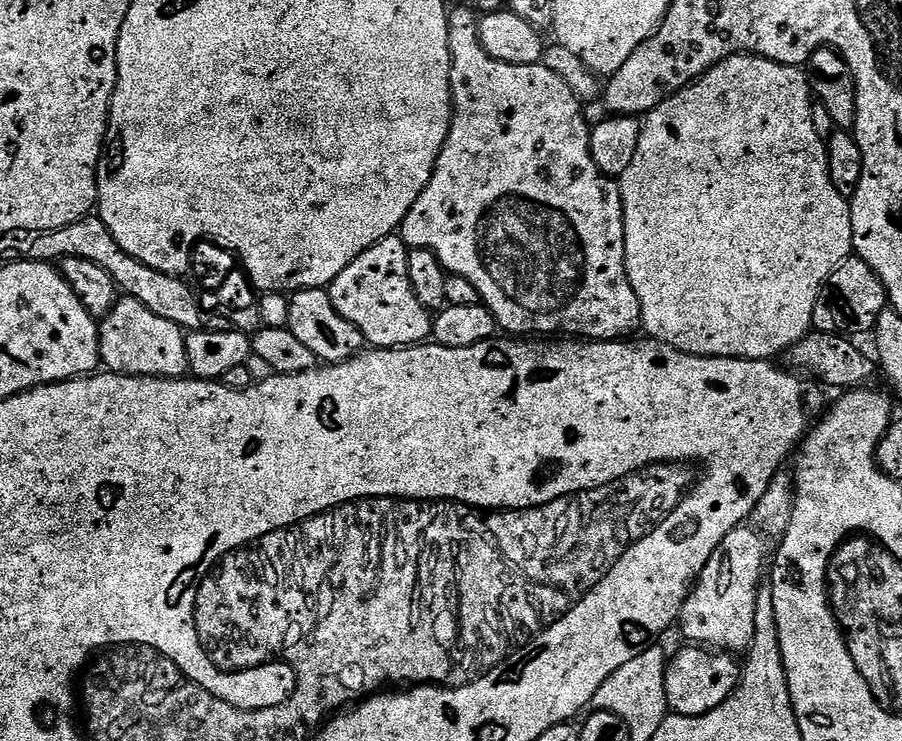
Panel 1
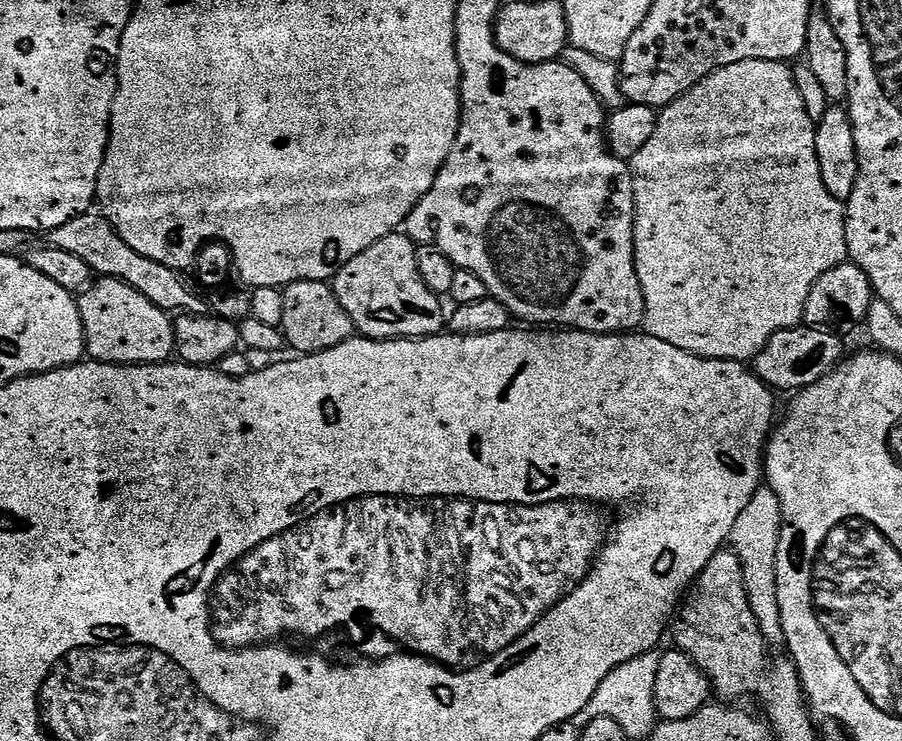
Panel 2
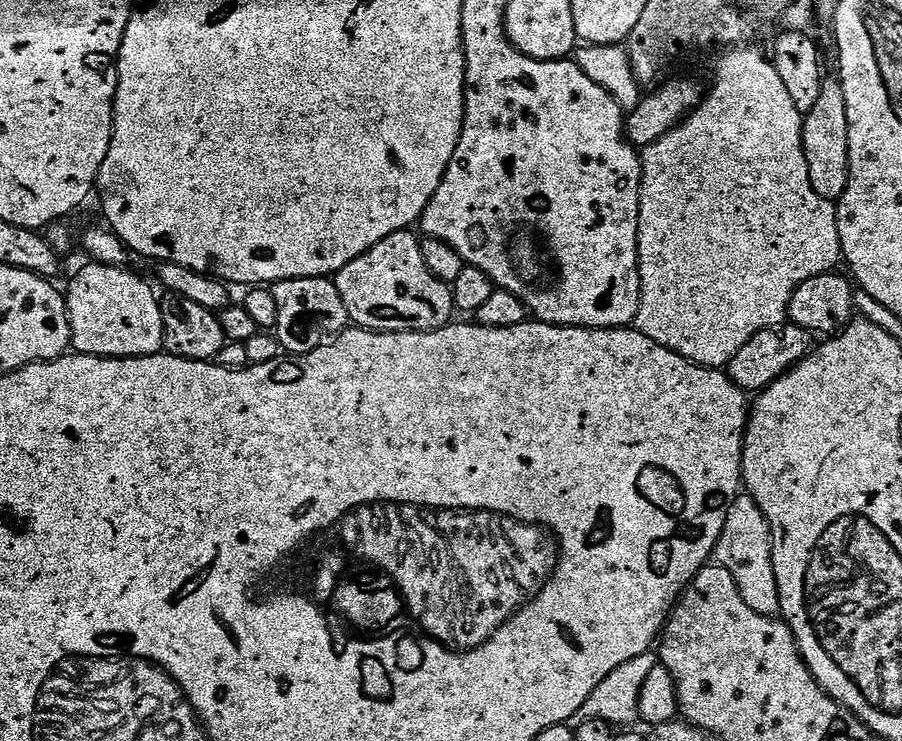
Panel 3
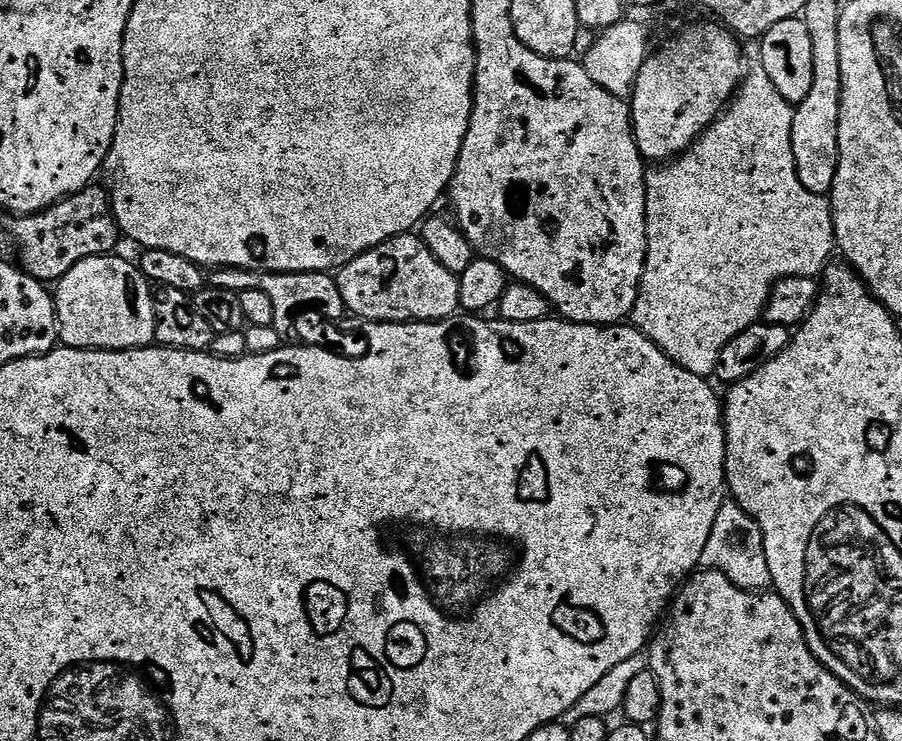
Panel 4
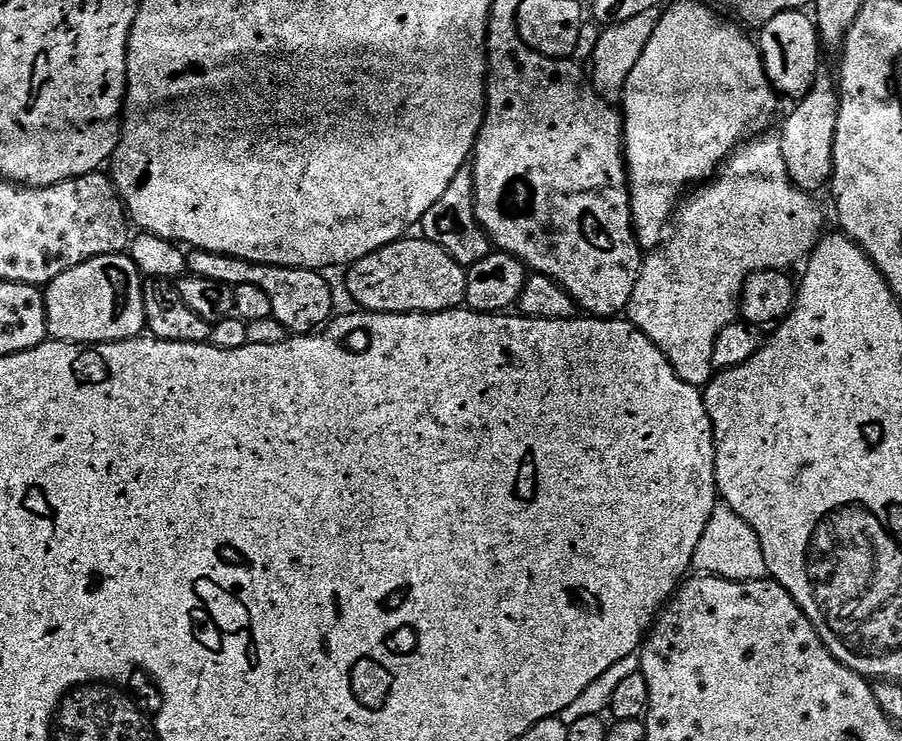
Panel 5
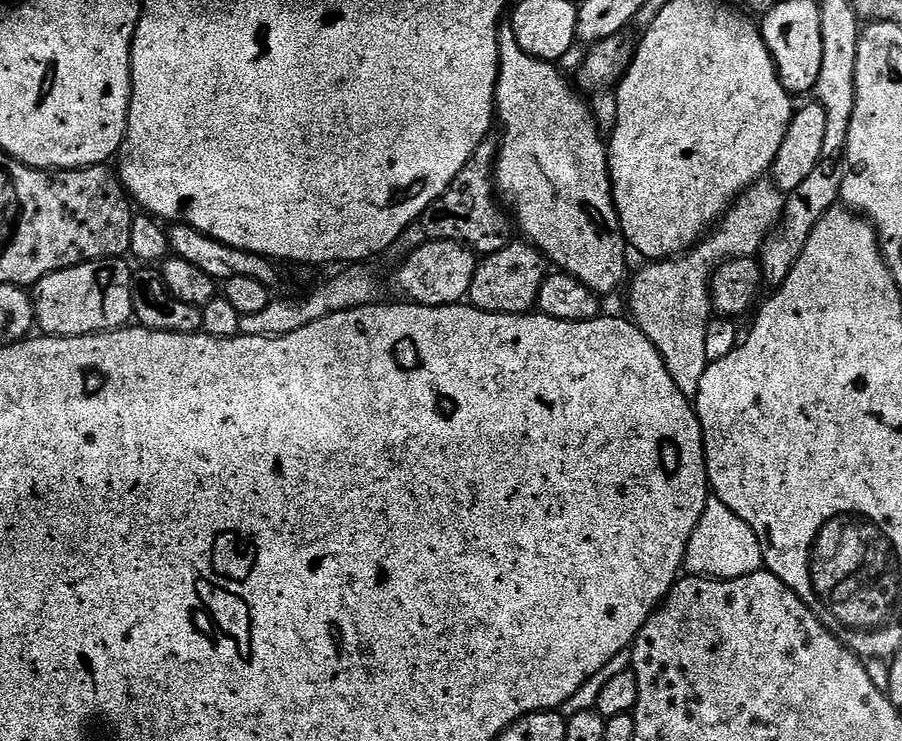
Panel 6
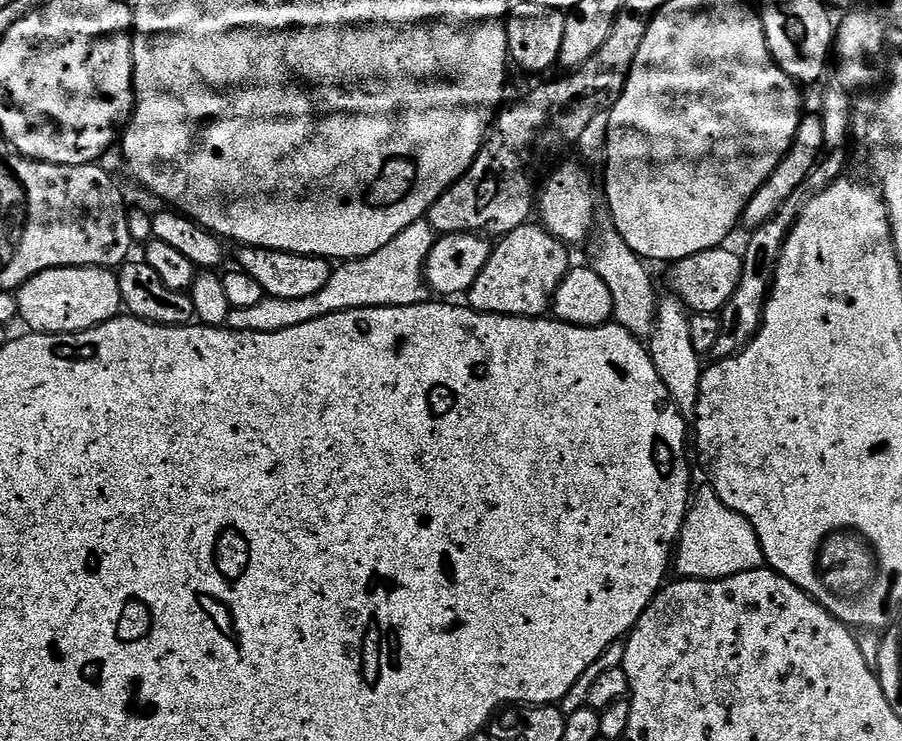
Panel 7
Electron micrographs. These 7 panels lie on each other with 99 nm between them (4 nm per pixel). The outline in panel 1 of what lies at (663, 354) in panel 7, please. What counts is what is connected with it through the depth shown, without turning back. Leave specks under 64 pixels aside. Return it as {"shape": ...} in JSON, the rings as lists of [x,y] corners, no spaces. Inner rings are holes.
{"shape":[[[741,54],[732,56],[729,60],[718,62],[703,76],[692,81],[681,92],[675,92],[670,98],[666,98],[653,112],[649,112],[643,117],[640,137],[638,138],[638,150],[634,150],[634,162],[630,162],[630,166],[626,166],[626,170],[618,178],[618,183],[622,194],[622,206],[624,207],[624,241],[626,242],[626,262],[624,265],[626,266],[626,274],[630,278],[630,286],[634,286],[634,294],[638,294],[640,322],[643,331],[648,331],[645,333],[651,339],[662,342],[666,346],[674,346],[674,350],[682,350],[691,356],[721,356],[722,358],[738,358],[739,360],[772,360],[776,358],[779,352],[780,355],[787,353],[788,348],[794,346],[794,342],[798,342],[803,336],[807,336],[809,332],[813,331],[814,321],[818,316],[818,305],[822,300],[824,283],[830,278],[830,274],[834,274],[834,270],[838,270],[838,266],[842,266],[842,262],[846,262],[848,257],[853,255],[852,223],[850,222],[852,206],[849,197],[838,194],[838,190],[834,190],[834,182],[830,178],[830,170],[828,169],[828,146],[825,137],[820,136],[817,128],[814,127],[813,103],[814,97],[810,76],[803,67],[779,64],[761,56]]]}

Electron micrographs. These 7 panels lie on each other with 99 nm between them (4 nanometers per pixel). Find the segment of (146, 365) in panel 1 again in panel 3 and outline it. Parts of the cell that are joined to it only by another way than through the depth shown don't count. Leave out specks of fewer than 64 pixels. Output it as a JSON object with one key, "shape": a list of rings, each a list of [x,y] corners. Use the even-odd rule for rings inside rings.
{"shape":[[[85,263],[85,268],[66,287],[68,321],[72,331],[71,347],[82,356],[109,356],[115,360],[131,356],[155,356],[164,347],[162,310],[157,289],[147,284],[140,276],[127,272],[127,267]]]}

